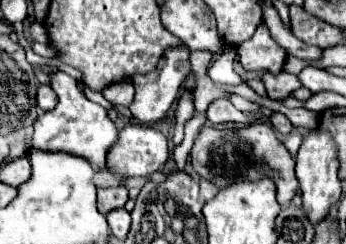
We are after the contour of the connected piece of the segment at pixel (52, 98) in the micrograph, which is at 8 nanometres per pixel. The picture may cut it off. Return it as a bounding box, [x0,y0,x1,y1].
[37,84,57,112]

